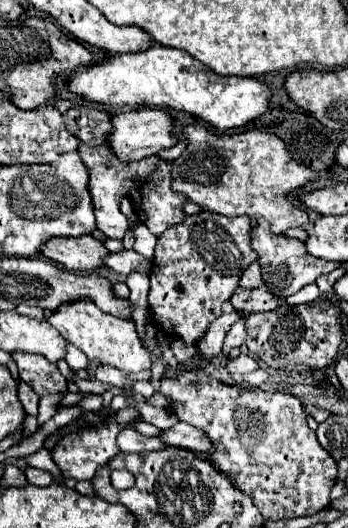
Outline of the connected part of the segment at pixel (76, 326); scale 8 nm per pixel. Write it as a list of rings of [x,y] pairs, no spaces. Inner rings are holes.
[[[81,299],[81,303],[69,303],[69,307],[61,307],[61,311],[55,311],[49,317],[49,321],[53,321],[53,327],[71,345],[81,349],[89,357],[89,361],[99,361],[101,365],[111,365],[125,373],[139,373],[153,369],[153,357],[143,347],[135,321],[109,315],[101,311],[95,303],[89,303],[87,299]]]

